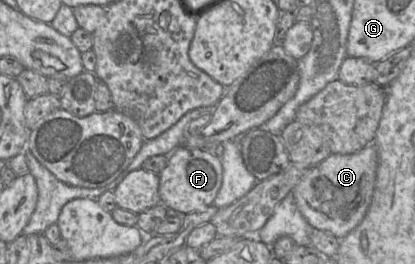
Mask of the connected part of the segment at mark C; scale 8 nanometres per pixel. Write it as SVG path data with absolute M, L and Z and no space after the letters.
M374 144L351 154L331 153L306 171L291 194L298 210L313 229L325 231L340 240L364 219L374 194L377 167L378 152Z

